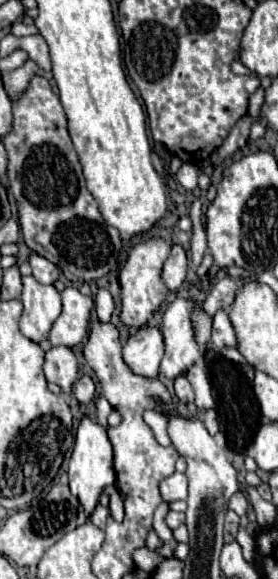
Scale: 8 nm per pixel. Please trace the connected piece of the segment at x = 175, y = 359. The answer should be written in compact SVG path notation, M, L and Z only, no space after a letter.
M175 298L165 314L161 324L161 334L165 342L165 356L161 360L159 374L169 380L185 374L191 364L201 356L197 342L193 342L193 328L189 326L189 298Z

